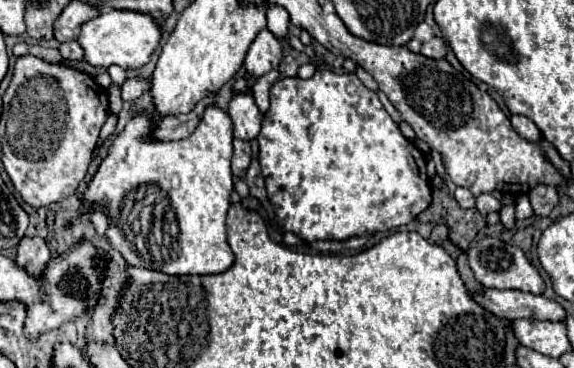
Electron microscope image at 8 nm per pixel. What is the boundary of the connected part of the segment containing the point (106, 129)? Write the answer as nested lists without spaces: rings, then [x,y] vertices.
[[[109,113],[109,116],[108,116],[108,119],[107,119],[106,123],[101,128],[99,140],[98,140],[98,142],[96,144],[96,148],[95,148],[94,152],[93,152],[93,154],[95,154],[97,147],[101,144],[102,141],[107,139],[110,135],[114,134],[114,132],[116,130],[117,121],[118,121],[118,116],[113,114],[113,113]]]

